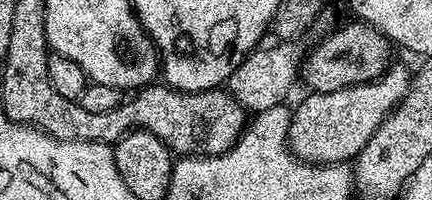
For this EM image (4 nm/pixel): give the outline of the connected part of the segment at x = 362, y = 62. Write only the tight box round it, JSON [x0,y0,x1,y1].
[300,20,391,94]

